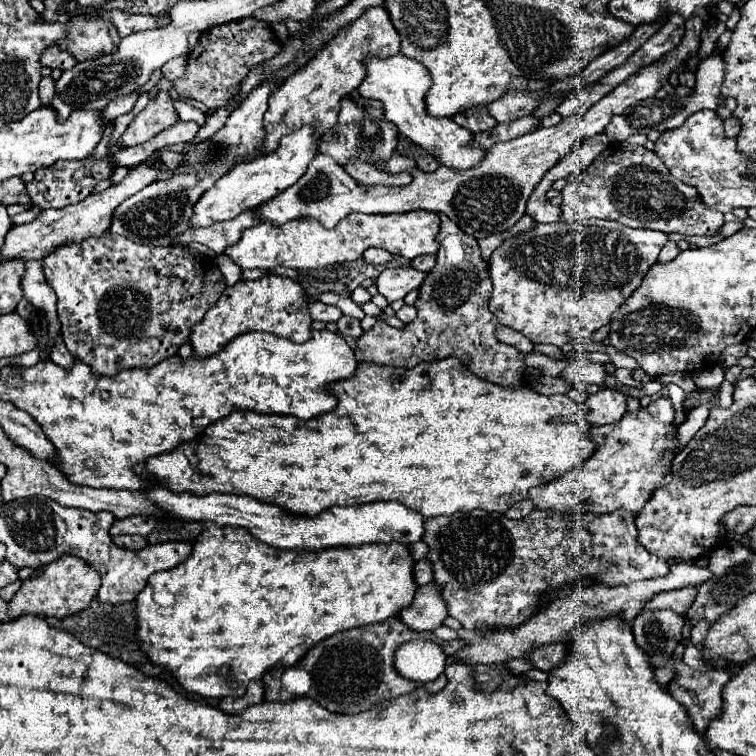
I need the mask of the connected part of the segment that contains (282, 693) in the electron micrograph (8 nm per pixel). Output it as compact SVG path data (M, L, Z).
M283 667L273 669L265 673L262 681L265 687L264 698L270 702L285 702L288 700L288 692L285 690L281 682L281 676L284 672Z

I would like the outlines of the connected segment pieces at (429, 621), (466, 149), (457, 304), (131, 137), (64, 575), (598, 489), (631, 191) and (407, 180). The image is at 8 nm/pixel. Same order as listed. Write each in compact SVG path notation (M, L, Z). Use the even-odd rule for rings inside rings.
M434 581L426 587L420 587L420 591L414 597L414 603L400 613L400 619L416 631L432 631L442 625L442 621L448 615L447 605L440 595L440 585L434 587Z
M398 53L388 59L366 57L366 65L368 65L368 75L358 87L358 93L362 97L380 99L384 103L386 119L398 127L398 133L402 133L412 143L416 143L432 157L436 157L440 165L446 165L456 171L470 169L484 159L482 155L486 155L486 149L480 145L474 147L474 135L468 129L458 127L450 117L436 119L426 113L424 95L430 89L430 75L416 59L408 59Z
M444 213L438 215L442 219L438 237L440 249L434 269L426 275L426 281L420 287L420 297L416 301L416 321L396 329L378 319L376 325L370 331L364 331L364 335L358 339L354 349L356 359L376 365L414 369L420 363L434 363L456 355L466 361L476 361L472 373L482 379L486 377L492 383L508 387L524 385L524 355L516 347L498 341L494 335L498 319L494 319L488 309L490 275L488 265L480 257L478 241L462 233Z
M158 91L156 99L146 105L146 109L134 117L126 133L120 137L122 147L136 147L150 141L160 131L178 123L178 115L170 103L168 91Z
M72 555L56 559L54 563L42 565L32 577L22 581L18 593L8 601L8 617L18 619L22 615L36 615L36 617L68 617L74 613L84 611L90 601L96 597L100 587L98 571L94 571L82 559L74 559Z
M660 397L648 407L640 407L636 413L626 413L618 423L592 427L590 435L598 443L596 453L560 479L534 487L530 491L530 501L536 509L556 513L588 509L592 515L602 515L616 509L638 513L652 497L656 487L664 481L664 473L678 451L678 423L668 397Z
M612 143L586 171L570 175L562 189L562 221L574 223L590 217L618 221L628 227L658 229L682 235L716 235L724 225L720 211L708 209L700 193L678 181L662 163L662 159L646 149L624 143Z
M354 159L354 163L346 163L344 167L356 181L364 183L364 185L386 185L386 187L400 187L400 185L410 185L412 183L412 175L410 173L388 173L388 171L380 171L376 169L372 163L366 161L358 161Z

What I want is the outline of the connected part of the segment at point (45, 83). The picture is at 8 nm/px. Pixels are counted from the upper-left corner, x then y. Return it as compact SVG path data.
M42 77L40 79L40 101L48 105L52 97L54 97L54 81L52 77Z

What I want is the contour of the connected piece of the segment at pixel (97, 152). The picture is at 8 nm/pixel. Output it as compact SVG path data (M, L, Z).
M112 123L112 125L110 125L110 127L106 129L106 133L104 133L104 137L102 138L102 141L100 141L100 143L97 145L96 149L94 150L93 157L95 160L101 160L107 154L106 146L108 145L109 139L114 129L115 129L115 123Z

